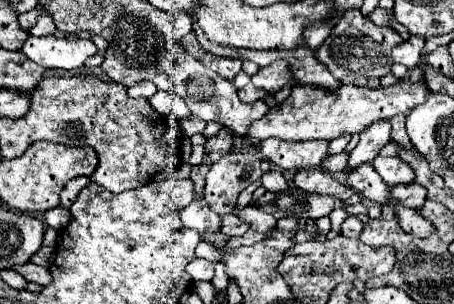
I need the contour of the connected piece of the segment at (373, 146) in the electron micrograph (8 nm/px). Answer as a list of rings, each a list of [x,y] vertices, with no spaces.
[[[377,120],[371,126],[367,126],[363,132],[359,132],[359,144],[349,154],[349,164],[345,170],[353,170],[355,166],[363,162],[371,162],[379,150],[391,140],[391,122],[389,120]]]

